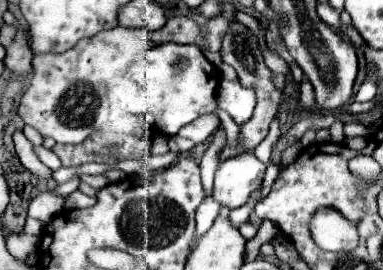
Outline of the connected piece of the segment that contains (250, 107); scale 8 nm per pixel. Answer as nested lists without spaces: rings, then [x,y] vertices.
[[[220,80],[216,102],[232,116],[236,124],[244,124],[246,120],[250,120],[254,112],[256,94],[250,88],[244,88],[240,82]]]

